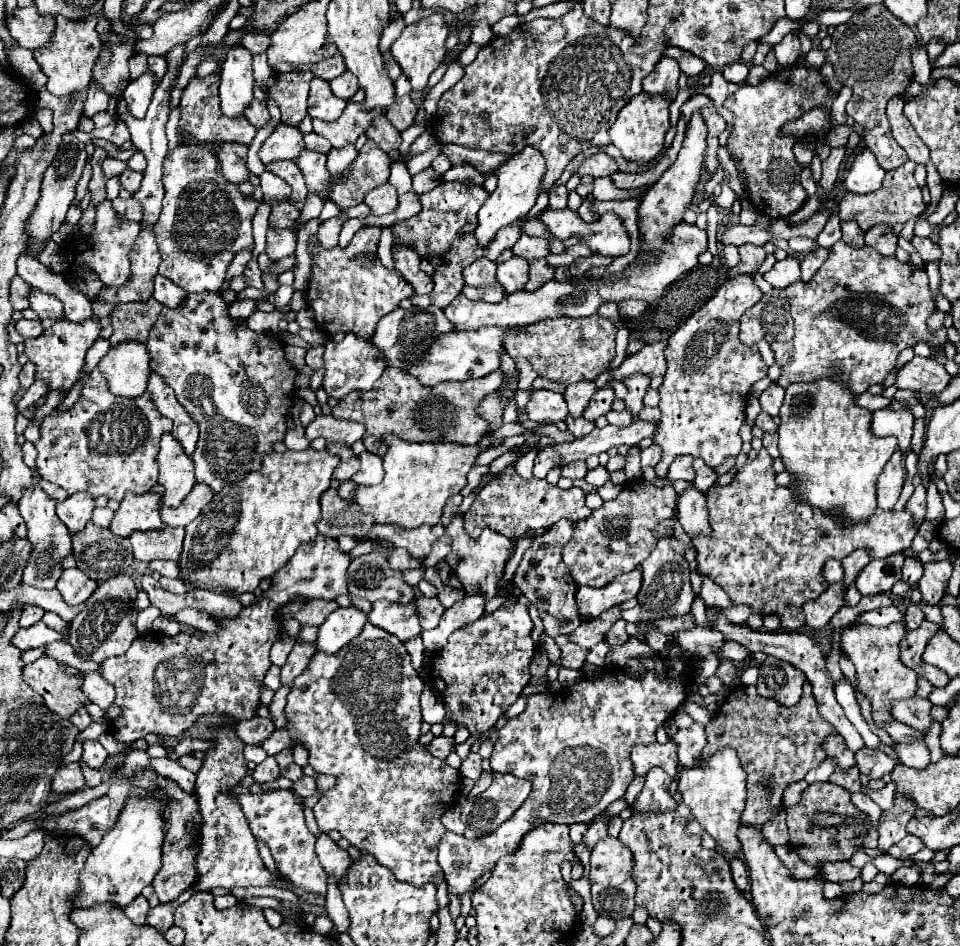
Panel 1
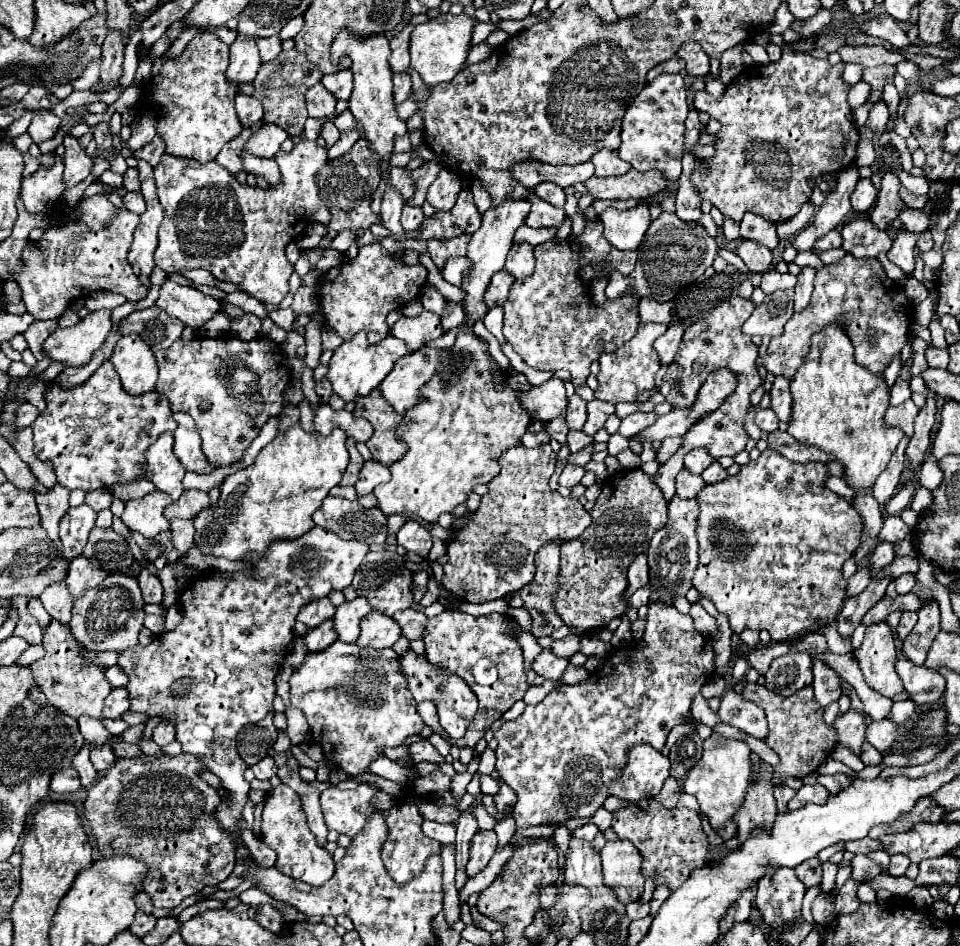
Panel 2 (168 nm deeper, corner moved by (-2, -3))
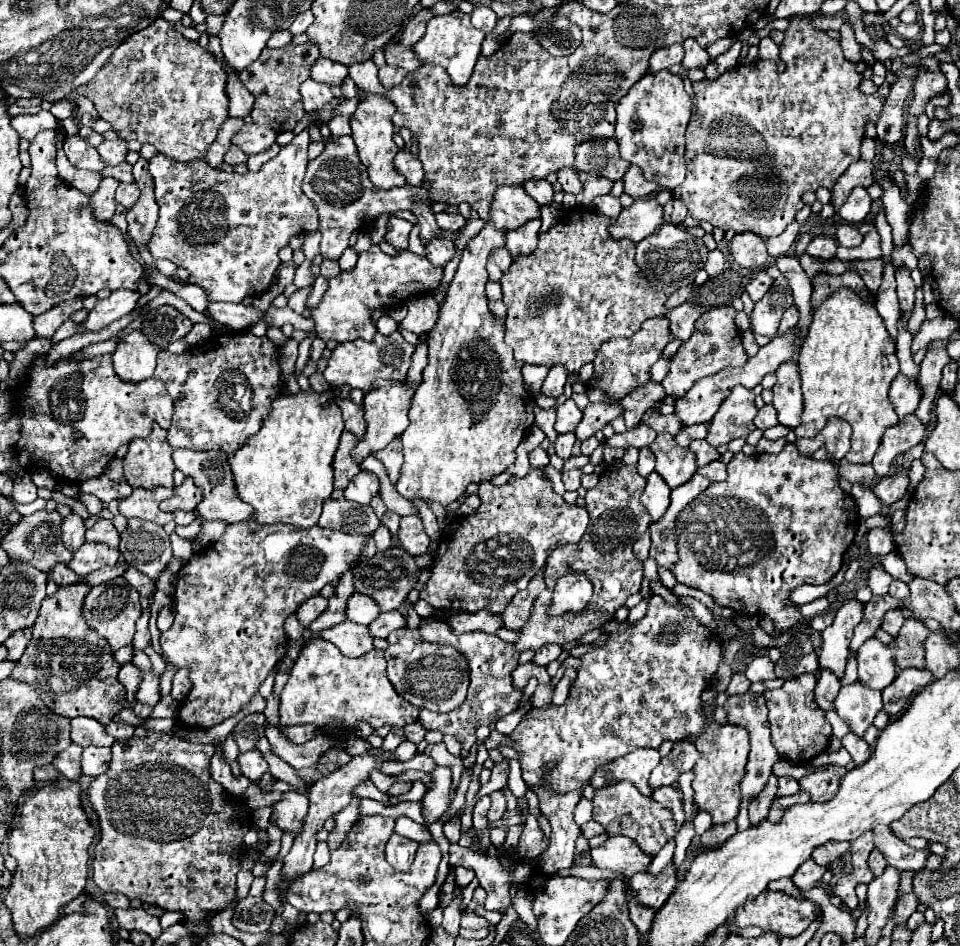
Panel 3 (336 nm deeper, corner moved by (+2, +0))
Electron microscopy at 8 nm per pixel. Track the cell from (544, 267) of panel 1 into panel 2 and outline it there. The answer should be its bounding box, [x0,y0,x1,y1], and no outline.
[503,223,638,387]

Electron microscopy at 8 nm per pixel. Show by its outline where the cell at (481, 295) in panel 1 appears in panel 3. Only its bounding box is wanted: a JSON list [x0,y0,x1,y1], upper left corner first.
[486,246,512,280]

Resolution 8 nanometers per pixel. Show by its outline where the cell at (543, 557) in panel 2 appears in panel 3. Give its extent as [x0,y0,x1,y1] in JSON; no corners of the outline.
[502,572,544,630]

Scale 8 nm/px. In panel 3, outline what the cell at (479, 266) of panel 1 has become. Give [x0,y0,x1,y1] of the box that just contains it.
[424,238,454,266]

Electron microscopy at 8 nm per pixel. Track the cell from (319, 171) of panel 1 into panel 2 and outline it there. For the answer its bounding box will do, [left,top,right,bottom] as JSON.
[154,141,330,305]

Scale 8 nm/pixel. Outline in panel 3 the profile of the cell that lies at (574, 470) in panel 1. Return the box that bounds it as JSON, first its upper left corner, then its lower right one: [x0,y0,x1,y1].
[562,470,582,490]

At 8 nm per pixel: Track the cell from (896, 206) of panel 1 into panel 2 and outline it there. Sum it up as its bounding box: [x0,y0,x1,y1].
[868,171,908,231]

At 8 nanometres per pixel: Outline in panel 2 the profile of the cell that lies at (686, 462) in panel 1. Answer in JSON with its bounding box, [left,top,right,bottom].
[684,449,712,475]

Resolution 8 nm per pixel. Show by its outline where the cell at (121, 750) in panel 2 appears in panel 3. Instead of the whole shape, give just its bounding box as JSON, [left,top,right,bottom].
[70,718,115,747]

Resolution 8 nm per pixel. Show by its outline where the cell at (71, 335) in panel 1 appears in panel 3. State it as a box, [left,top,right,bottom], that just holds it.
[82,290,140,330]

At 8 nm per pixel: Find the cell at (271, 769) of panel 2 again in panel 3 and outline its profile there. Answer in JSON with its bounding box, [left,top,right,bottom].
[238,750,268,782]

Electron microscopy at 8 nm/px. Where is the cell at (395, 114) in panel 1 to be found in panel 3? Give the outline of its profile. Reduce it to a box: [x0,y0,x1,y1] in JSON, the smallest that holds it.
[378,66,406,88]

